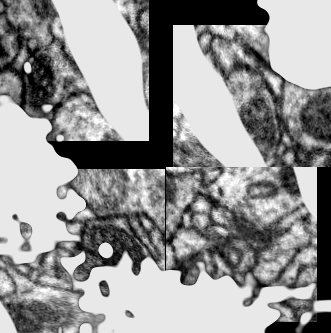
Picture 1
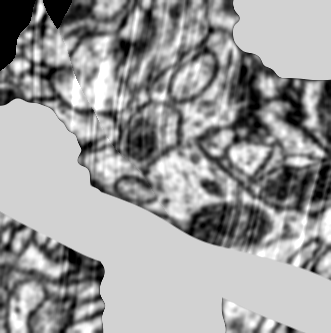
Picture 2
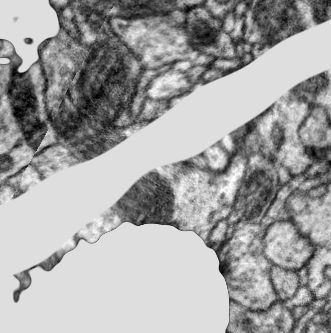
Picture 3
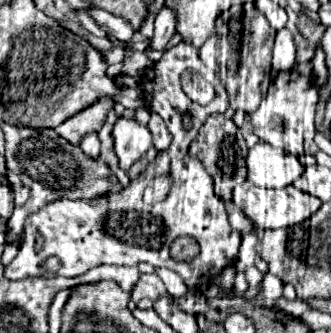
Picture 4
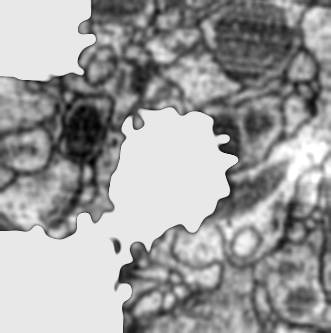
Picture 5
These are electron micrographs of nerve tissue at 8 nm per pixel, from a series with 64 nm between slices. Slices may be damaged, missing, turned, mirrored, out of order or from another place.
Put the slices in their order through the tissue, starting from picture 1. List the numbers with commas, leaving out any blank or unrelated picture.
1, 4, 2, 5, 3

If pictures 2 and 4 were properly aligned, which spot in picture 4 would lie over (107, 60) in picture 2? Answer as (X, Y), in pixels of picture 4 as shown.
(285, 92)

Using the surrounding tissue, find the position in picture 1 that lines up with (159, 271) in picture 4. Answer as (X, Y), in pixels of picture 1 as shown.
(298, 214)

